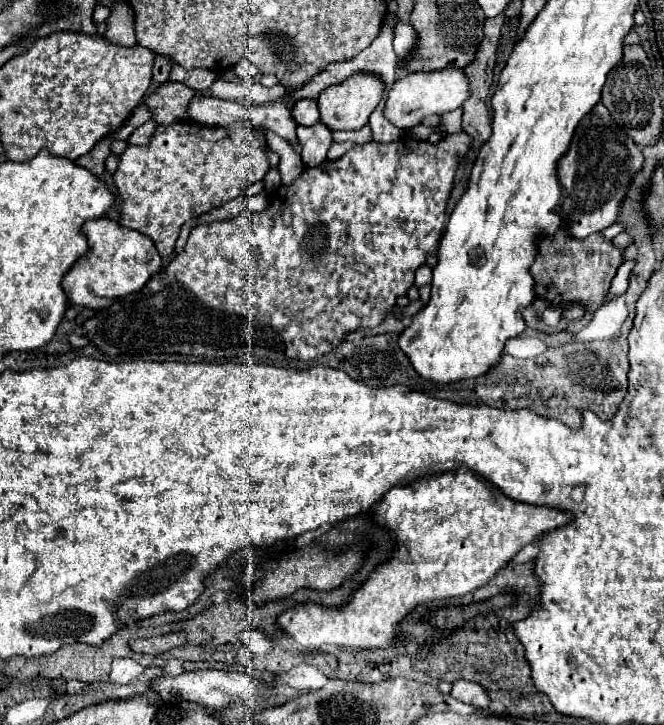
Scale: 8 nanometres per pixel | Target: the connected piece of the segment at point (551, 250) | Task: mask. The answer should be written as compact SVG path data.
M558 207L558 215L562 219L562 227L554 235L542 235L542 241L538 241L536 259L530 265L530 273L534 277L534 293L538 299L546 299L554 307L578 301L586 305L588 313L594 313L606 303L610 283L618 267L624 263L624 249L614 247L612 241L604 239L602 233L594 233L584 239L572 237L562 207Z

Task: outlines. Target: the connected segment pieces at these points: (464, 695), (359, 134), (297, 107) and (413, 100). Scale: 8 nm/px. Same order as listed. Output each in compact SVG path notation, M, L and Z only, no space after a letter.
M456 681L450 695L456 697L458 701L462 701L462 703L474 705L476 709L486 709L492 703L492 699L490 699L488 691L484 689L484 685L476 683L476 681Z
M364 125L362 129L354 129L354 131L338 131L332 133L334 141L352 141L352 143L366 143L372 139L372 129L370 125Z
M300 99L292 107L292 117L298 125L316 125L318 123L318 105L314 99Z
M446 67L430 73L408 73L394 83L386 101L386 117L398 129L412 129L428 115L442 115L458 109L470 97L470 81L464 69Z

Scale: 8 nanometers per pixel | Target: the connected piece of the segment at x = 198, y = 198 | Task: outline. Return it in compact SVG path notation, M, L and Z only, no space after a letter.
M176 121L172 125L158 125L148 145L128 145L120 155L118 169L114 173L114 185L122 199L120 225L136 229L152 239L158 253L168 257L174 251L180 227L190 219L208 213L210 209L224 205L226 201L242 195L252 183L262 181L270 169L266 157L268 143L258 137L258 131L248 121L238 121L228 127L208 127L194 121Z

